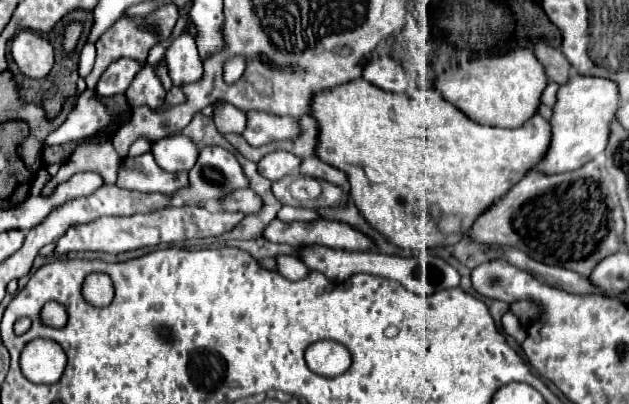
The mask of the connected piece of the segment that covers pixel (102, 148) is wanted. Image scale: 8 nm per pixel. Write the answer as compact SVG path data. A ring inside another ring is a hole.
M103 140L103 142L83 142L77 146L77 150L73 152L71 160L67 164L63 164L59 168L59 172L43 186L41 194L43 196L51 196L53 190L69 180L73 174L77 172L97 172L103 176L105 184L115 184L117 182L117 164L121 164L121 158L117 156L117 152L113 150L111 140Z

